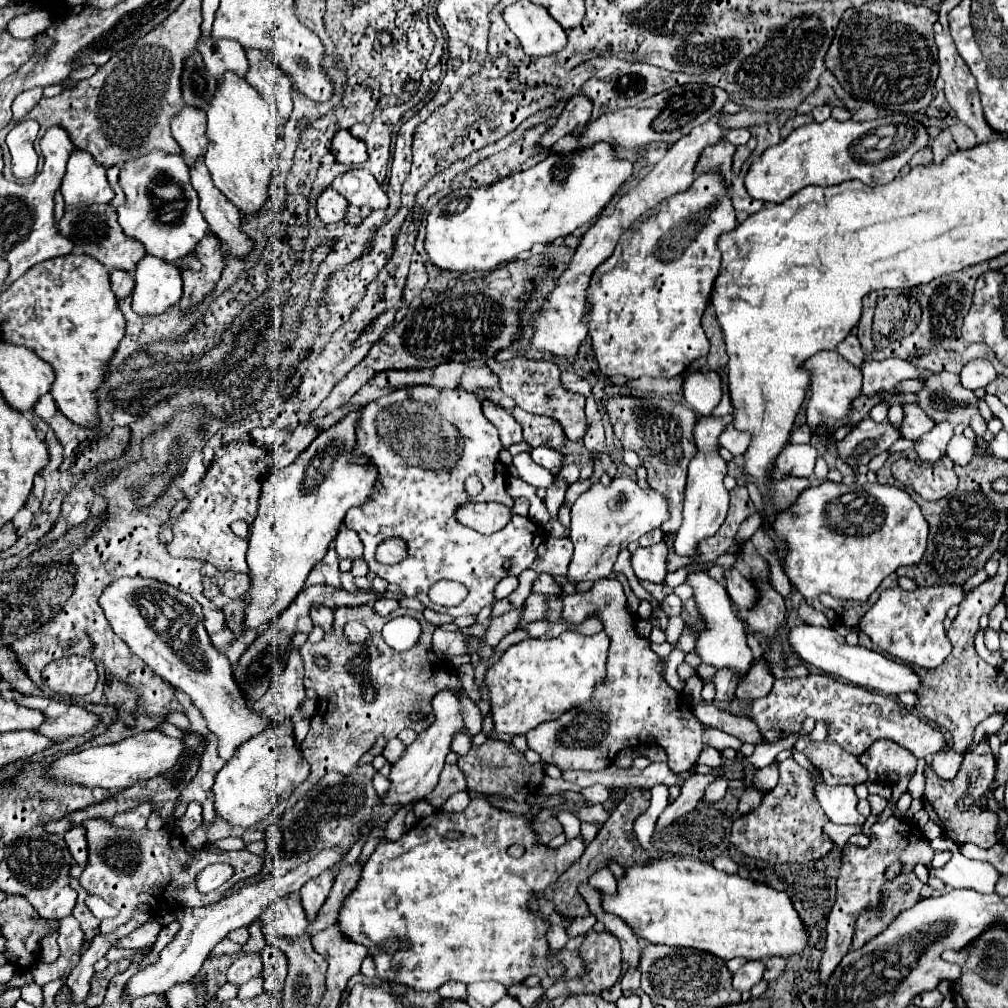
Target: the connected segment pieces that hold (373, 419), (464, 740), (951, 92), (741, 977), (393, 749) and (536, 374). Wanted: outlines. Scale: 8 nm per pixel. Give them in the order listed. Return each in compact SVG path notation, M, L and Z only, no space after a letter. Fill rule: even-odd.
M431 385L397 389L365 405L359 411L359 421L355 429L357 429L355 433L357 445L353 449L353 459L357 459L359 465L375 465L377 479L375 479L375 487L369 501L365 505L349 509L343 523L347 529L353 529L363 541L363 547L365 547L363 559L369 563L369 569L377 577L383 577L389 583L399 585L407 597L419 599L427 609L433 607L433 611L459 617L459 615L477 615L485 605L491 605L495 601L493 589L499 583L499 579L503 579L505 575L517 575L535 561L537 547L545 541L547 533L541 525L533 523L529 517L513 513L511 521L493 535L481 535L473 529L467 529L455 517L455 511L463 503L497 501L507 505L509 509L513 507L513 499L505 491L509 471L499 461L499 451L501 451L499 431L495 429L493 423L487 421L487 417L481 411L481 401L473 393L463 389L437 389ZM469 475L477 475L483 483L483 491L477 497L469 497L463 489L463 483ZM391 537L401 537L407 543L407 557L395 565L381 565L375 561L375 549L377 545L381 545L385 539L391 539ZM505 561L511 563L513 567L511 571L503 569ZM441 579L461 581L467 587L469 595L459 607L447 609L441 605L431 605L427 597L429 585Z
M459 733L459 735L453 737L453 741L451 741L451 751L453 751L453 753L465 755L469 749L471 749L471 735Z
M943 31L943 33L935 35L935 45L937 45L937 51L939 51L939 77L945 81L945 99L947 99L947 103L951 105L951 109L955 111L957 119L975 131L979 143L981 143L981 141L995 139L995 137L1005 137L1005 135L993 133L993 129L989 129L989 125L985 125L985 117L983 117L981 103L979 103L977 81L973 79L973 75L969 73L969 67L965 65L965 61L963 61L961 55L957 53L955 43L953 43L949 31Z
M747 961L735 975L733 975L733 987L739 991L749 991L755 983L763 979L763 961Z
M391 739L391 741L387 741L387 745L385 745L385 749L383 749L381 755L383 755L389 763L395 763L397 757L401 757L403 751L405 751L405 745L401 745L399 739Z
M489 359L487 367L499 377L499 387L505 395L509 395L521 409L535 413L535 415L545 415L553 417L559 421L563 427L563 433L571 441L581 441L585 435L585 397L565 391L561 381L559 381L559 367L549 361L549 359L511 359L511 361L497 361Z

